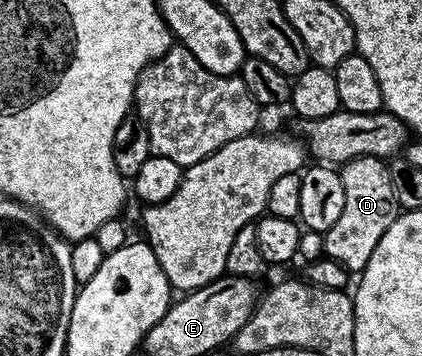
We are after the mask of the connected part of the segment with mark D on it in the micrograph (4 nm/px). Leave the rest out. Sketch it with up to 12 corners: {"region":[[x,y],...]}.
{"region":[[383,158],[340,172],[325,256],[358,275],[400,210]]}

